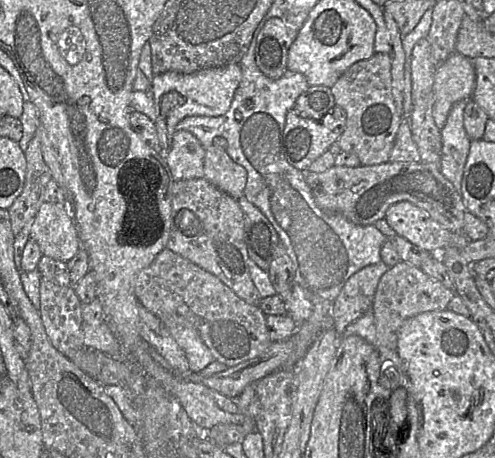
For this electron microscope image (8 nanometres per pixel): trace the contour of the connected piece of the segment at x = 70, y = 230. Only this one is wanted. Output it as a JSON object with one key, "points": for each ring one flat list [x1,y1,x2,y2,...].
{"points":[[43,203,30,226,29,236,38,243,43,256,63,262,71,260,81,249,68,205]]}

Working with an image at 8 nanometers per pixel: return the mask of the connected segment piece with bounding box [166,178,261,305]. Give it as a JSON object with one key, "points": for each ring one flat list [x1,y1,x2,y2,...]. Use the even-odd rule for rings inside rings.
{"points":[[205,178,172,181,170,195,171,229,166,248,216,276,247,303,258,305,261,297,250,276,245,217,237,199]]}

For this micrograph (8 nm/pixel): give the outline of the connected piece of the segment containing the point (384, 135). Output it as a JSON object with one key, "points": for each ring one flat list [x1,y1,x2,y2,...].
{"points":[[376,53,350,66,331,87,336,106,346,112,347,118,344,132,329,151,353,153,358,156,360,166,389,162,402,121,392,93,391,69,391,54]]}

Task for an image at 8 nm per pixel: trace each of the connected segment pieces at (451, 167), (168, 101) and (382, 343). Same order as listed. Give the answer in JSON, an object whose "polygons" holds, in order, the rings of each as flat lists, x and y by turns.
{"polygons":[[[468,100,456,103,441,129,442,150,439,171,458,190,463,169,469,154,471,139,463,122,463,114]],[[238,63,227,64,184,74,165,72,154,75,151,79,157,119,156,129,161,146,165,152,171,146,178,123,188,116,220,116,225,114,231,105,236,89,241,80,241,69]],[[400,262,389,267,377,285,372,302,375,318,375,341,381,361,380,382,385,389,395,390,404,387,410,390,410,381,405,366,397,354,398,335,403,324,410,318,432,311,447,310,455,291,447,288,439,281,425,274,419,267,409,263]]]}

